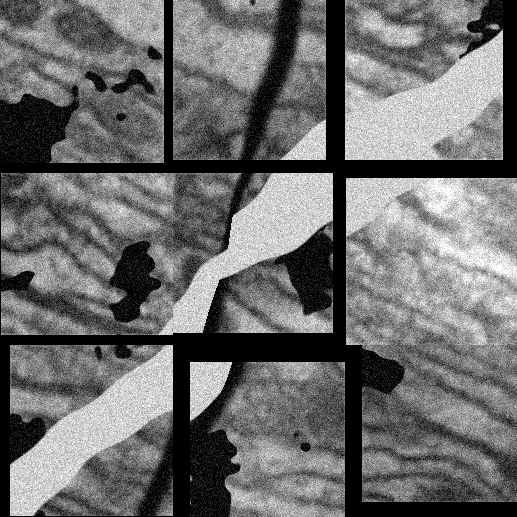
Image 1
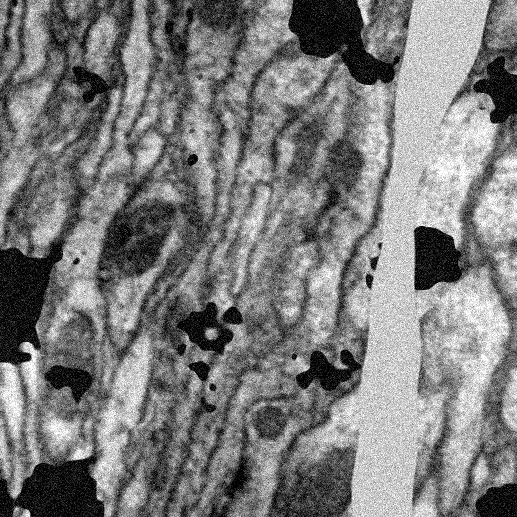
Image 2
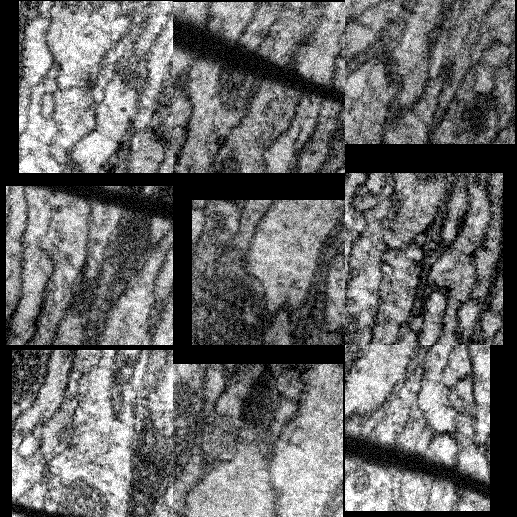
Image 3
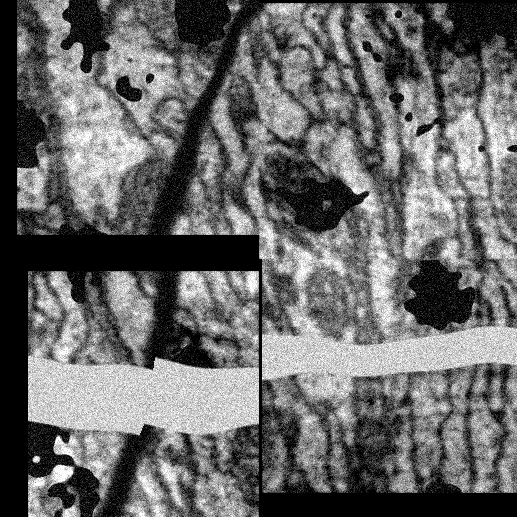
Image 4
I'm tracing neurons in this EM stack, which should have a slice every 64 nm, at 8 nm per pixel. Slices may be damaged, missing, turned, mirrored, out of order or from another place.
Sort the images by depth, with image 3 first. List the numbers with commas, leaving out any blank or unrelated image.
3, 4, 1, 2

